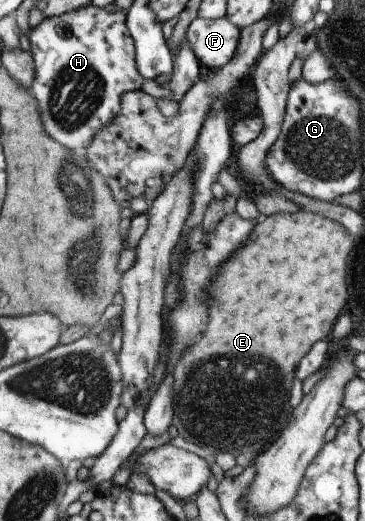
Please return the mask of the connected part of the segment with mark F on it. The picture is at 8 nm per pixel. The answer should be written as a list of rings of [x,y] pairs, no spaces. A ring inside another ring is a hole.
[[[196,17],[185,32],[185,40],[203,71],[225,67],[237,50],[239,36],[240,29],[224,17],[215,20]]]

